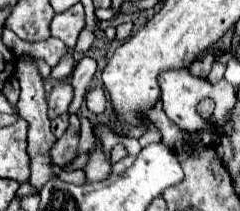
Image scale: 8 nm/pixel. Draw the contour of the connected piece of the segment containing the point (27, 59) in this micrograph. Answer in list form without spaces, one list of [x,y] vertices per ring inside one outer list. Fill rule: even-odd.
[[[20,55],[16,63],[16,77],[20,81],[20,101],[18,101],[18,111],[24,121],[28,121],[28,155],[30,155],[30,185],[36,189],[42,189],[50,179],[54,179],[54,163],[50,159],[50,149],[56,143],[56,135],[52,133],[50,119],[48,119],[48,105],[46,105],[46,93],[44,93],[44,81],[40,75],[40,69],[36,61],[30,55]]]

